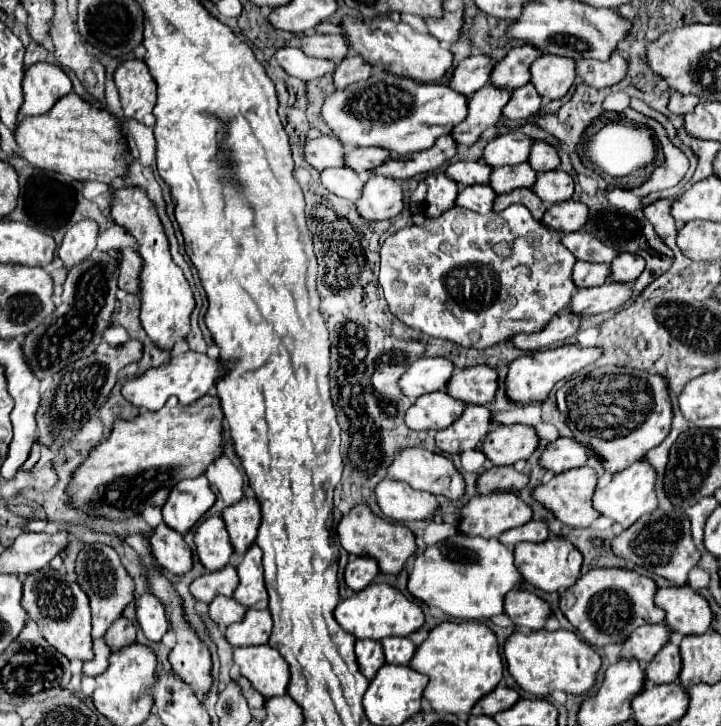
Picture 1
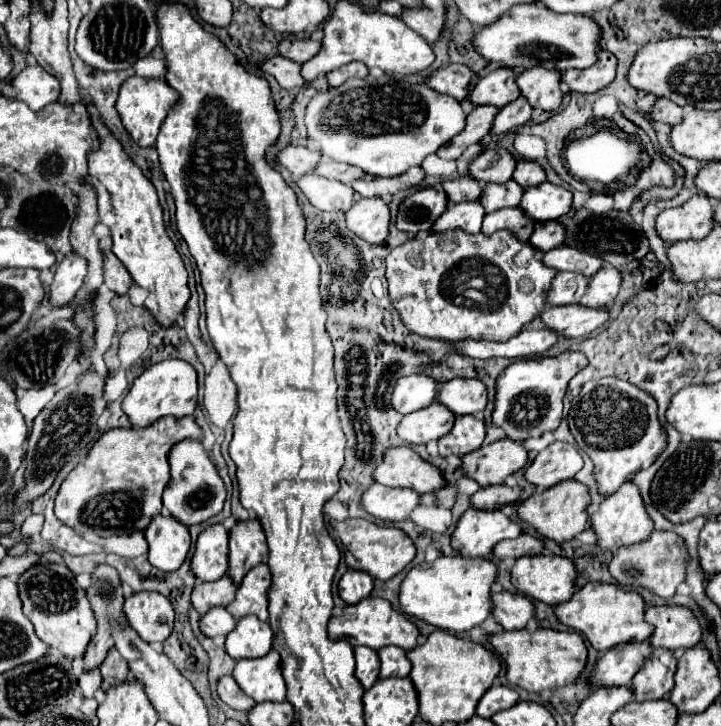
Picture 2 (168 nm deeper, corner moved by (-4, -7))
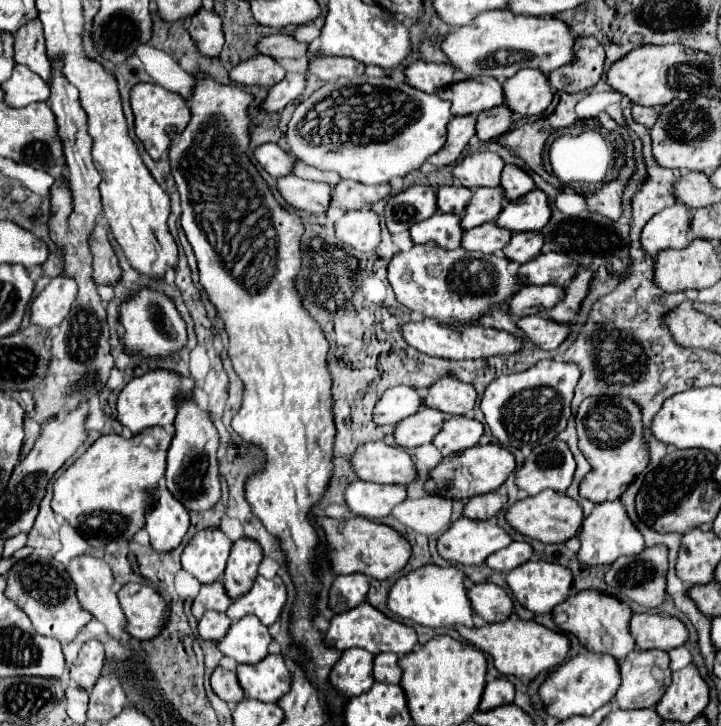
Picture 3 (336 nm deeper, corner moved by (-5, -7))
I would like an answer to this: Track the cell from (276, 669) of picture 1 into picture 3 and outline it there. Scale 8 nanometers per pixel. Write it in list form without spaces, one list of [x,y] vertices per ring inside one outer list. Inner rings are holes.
[[[267,654],[257,664],[239,664],[237,678],[249,698],[279,702],[291,690],[291,674],[281,654]]]

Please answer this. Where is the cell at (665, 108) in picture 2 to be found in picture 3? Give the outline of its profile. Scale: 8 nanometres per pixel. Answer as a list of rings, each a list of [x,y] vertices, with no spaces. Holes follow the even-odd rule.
[[[633,106],[633,116],[637,122],[645,124],[647,128],[651,128],[651,124],[659,118],[659,112],[655,108],[647,108],[647,106]]]

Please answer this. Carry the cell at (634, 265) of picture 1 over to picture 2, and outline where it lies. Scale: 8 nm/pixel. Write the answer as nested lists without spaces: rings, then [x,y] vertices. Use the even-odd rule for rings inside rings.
[[[604,266],[590,278],[588,290],[578,304],[586,308],[606,308],[616,298],[618,288],[620,288],[618,272],[614,272],[614,268],[610,266]]]

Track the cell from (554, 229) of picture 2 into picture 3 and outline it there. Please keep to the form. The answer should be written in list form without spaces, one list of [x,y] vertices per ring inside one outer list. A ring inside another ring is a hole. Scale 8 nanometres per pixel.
[[[515,232],[503,254],[517,264],[525,264],[527,260],[539,256],[541,248],[543,248],[543,236],[539,236],[539,232],[523,232],[523,234]]]

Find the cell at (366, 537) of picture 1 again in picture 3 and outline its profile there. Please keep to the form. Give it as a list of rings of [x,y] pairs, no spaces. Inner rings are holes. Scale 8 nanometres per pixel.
[[[359,516],[349,518],[349,520],[319,518],[317,522],[327,536],[329,550],[331,550],[329,558],[331,558],[335,574],[361,572],[377,580],[387,580],[393,574],[397,574],[411,558],[411,544],[391,526],[373,522],[369,518],[359,518]]]

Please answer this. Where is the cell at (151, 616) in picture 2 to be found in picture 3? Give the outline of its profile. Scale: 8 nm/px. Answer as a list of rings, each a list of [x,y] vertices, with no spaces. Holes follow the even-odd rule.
[[[125,584],[117,596],[119,596],[119,604],[127,616],[127,632],[133,638],[151,640],[151,638],[159,636],[161,630],[169,624],[169,616],[171,616],[169,600],[155,588],[145,586],[145,584]]]

